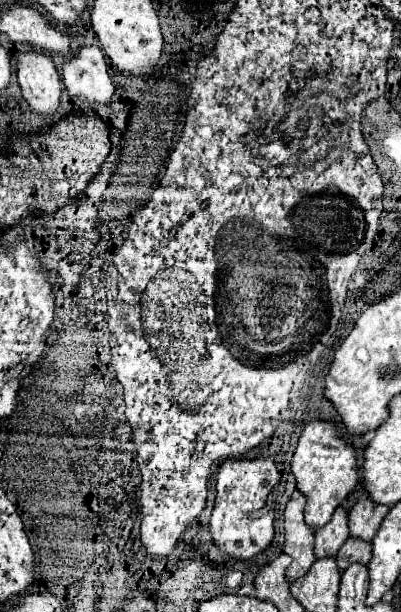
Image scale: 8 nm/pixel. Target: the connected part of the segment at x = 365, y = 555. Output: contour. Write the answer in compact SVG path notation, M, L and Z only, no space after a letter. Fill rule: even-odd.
M348 539L342 545L342 549L338 551L336 559L338 559L338 567L342 567L342 571L348 569L356 561L368 563L372 559L372 543L370 541L352 541L352 539Z

